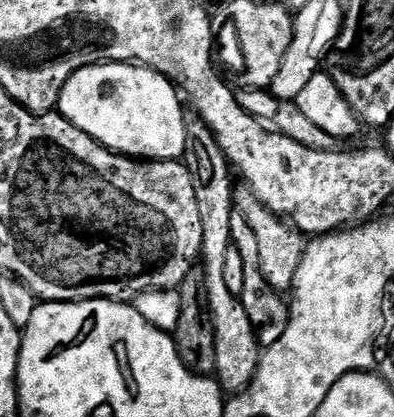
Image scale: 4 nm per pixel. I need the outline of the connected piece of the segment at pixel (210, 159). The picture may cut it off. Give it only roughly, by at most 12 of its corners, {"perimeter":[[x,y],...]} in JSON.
{"perimeter":[[196,116],[183,127],[215,332],[215,378],[249,389],[263,348],[223,273],[234,175]]}

